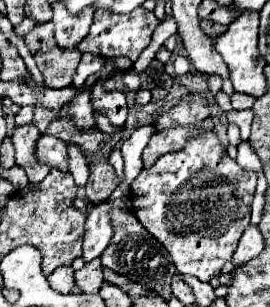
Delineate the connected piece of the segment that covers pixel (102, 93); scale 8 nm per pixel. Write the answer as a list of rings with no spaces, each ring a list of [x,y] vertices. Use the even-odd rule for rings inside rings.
[[[95,82],[91,86],[91,96],[93,96],[93,106],[101,108],[109,116],[113,126],[123,127],[125,125],[128,117],[128,100],[125,92],[121,90],[107,92],[101,82]]]

